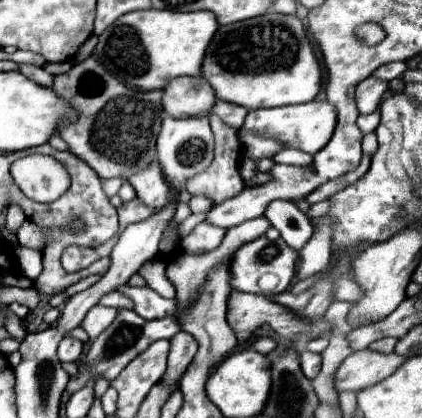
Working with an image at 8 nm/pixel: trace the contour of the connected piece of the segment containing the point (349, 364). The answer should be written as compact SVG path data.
M371 349L355 351L339 365L335 373L335 389L337 393L343 393L343 391L357 393L389 377L401 363L403 363L403 357L395 353L383 355Z

